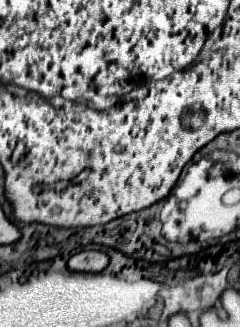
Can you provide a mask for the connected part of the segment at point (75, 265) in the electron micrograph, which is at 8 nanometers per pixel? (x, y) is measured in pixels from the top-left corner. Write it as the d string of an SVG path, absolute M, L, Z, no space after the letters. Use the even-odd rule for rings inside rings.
M89 250L89 252L79 252L69 258L67 268L73 272L101 272L109 264L109 258L105 252L99 250Z

